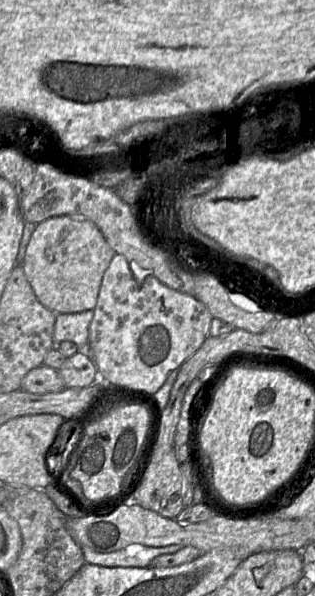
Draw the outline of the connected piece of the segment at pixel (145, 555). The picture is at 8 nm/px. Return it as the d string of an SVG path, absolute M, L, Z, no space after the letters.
M131 544L123 549L102 553L90 547L81 546L85 563L103 567L137 567L143 568L151 565L151 562L159 555L175 553L182 545L168 545L151 547L142 544Z

